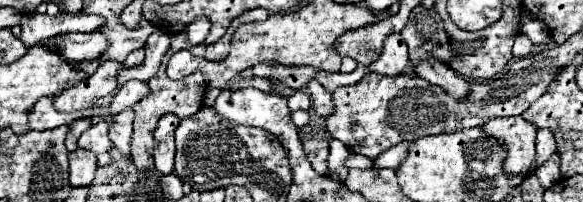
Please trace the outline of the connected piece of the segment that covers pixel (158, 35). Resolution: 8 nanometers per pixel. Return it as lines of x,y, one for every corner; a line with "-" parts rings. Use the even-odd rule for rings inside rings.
155,31
149,39
147,39
147,57
145,57
145,63
141,67
135,67
135,69
127,69
123,67
119,71
119,87
115,91
121,89
121,85
129,79
139,79
139,81
149,81
149,77
153,77
161,65
161,59
163,55
167,53
169,49
169,35
167,33
161,33
161,31

